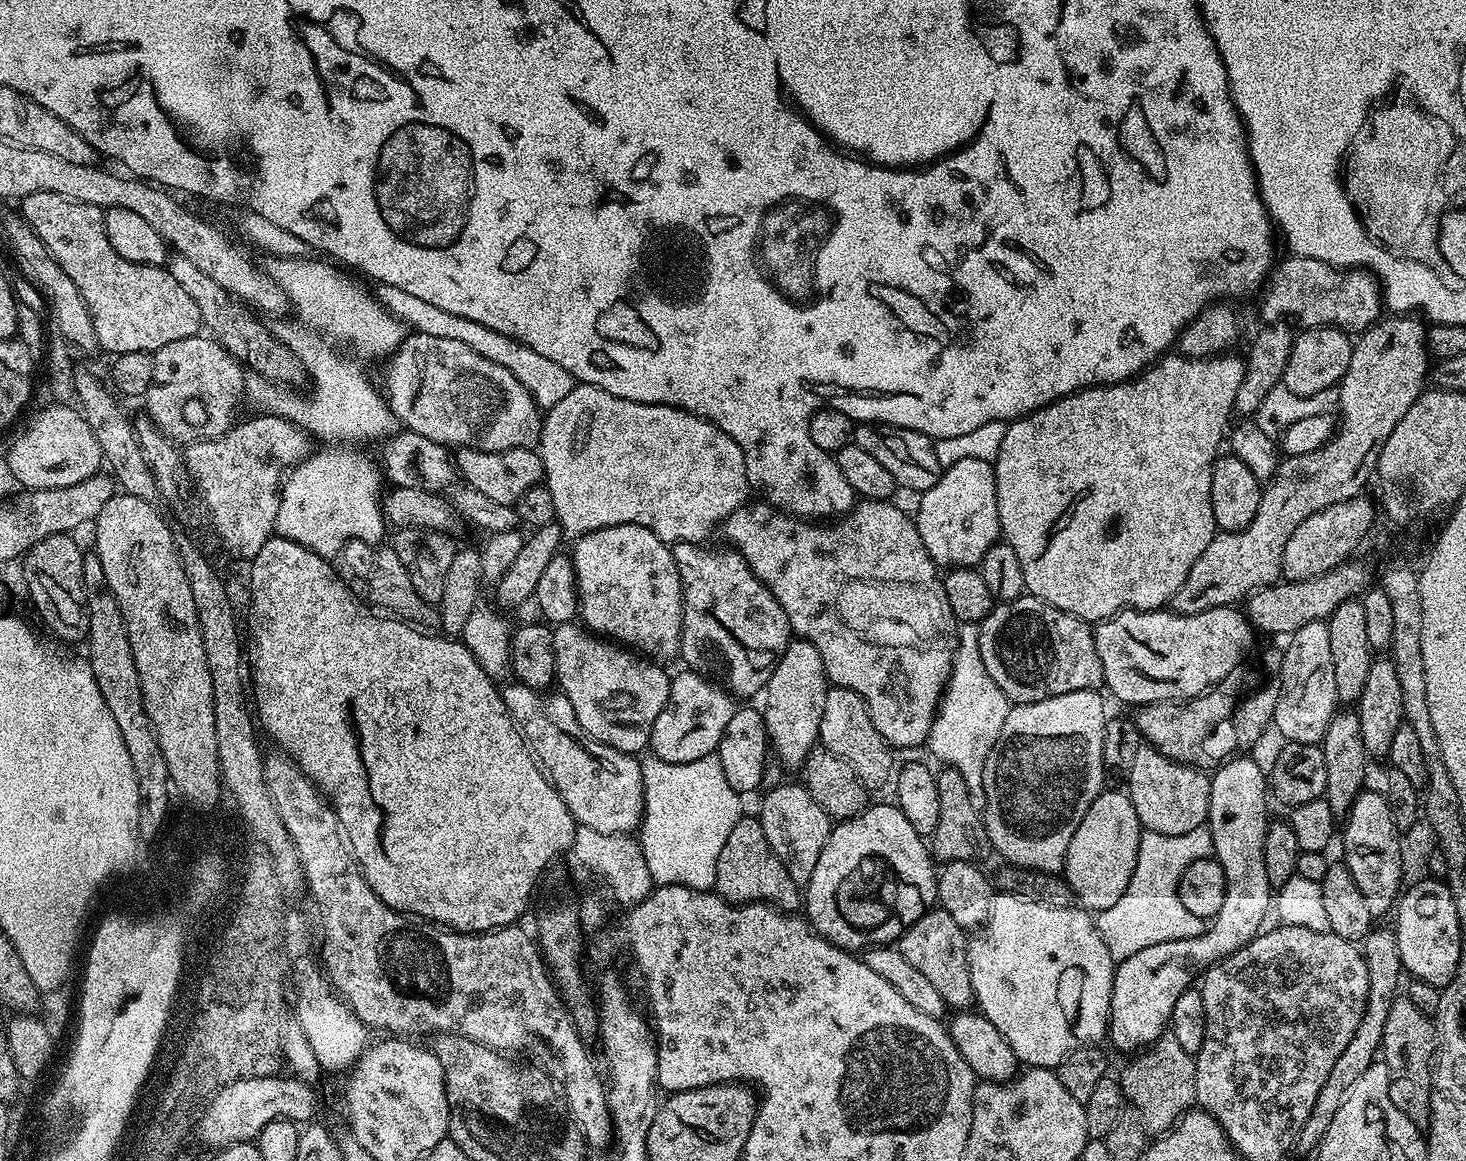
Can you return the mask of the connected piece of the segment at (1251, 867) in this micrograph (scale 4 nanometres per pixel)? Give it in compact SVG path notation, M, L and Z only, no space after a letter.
M1237 754L1224 761L1211 773L1210 810L1206 826L1212 835L1212 856L1222 866L1226 878L1226 898L1222 910L1212 917L1204 933L1192 939L1158 942L1158 946L1146 946L1138 954L1116 964L1116 973L1112 983L1110 1014L1108 1015L1107 1039L1120 1052L1132 1052L1149 1047L1155 1040L1165 1035L1168 1019L1174 1014L1174 1006L1187 988L1193 987L1192 980L1208 971L1213 964L1223 960L1232 952L1237 952L1252 939L1260 935L1265 927L1264 919L1274 904L1274 889L1270 878L1266 878L1266 858L1264 857L1264 839L1270 823L1268 800L1270 801L1270 784L1262 770L1248 754Z

